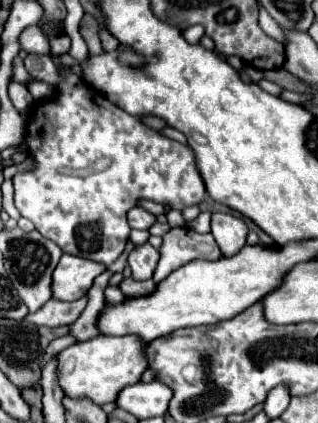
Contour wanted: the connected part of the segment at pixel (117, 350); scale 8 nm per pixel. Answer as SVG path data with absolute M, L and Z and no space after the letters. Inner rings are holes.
M97 335L89 341L75 343L57 355L57 379L65 397L81 399L87 397L97 405L105 405L117 399L119 391L127 385L135 385L141 373L147 369L143 357L145 343L139 343L135 335L127 337L107 337Z

